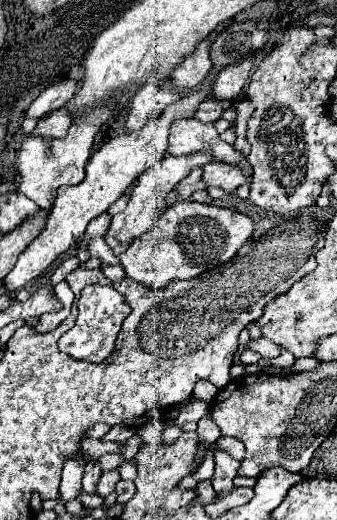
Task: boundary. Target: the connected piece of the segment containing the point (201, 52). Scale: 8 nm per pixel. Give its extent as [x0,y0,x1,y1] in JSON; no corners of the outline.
[173,39,213,89]

